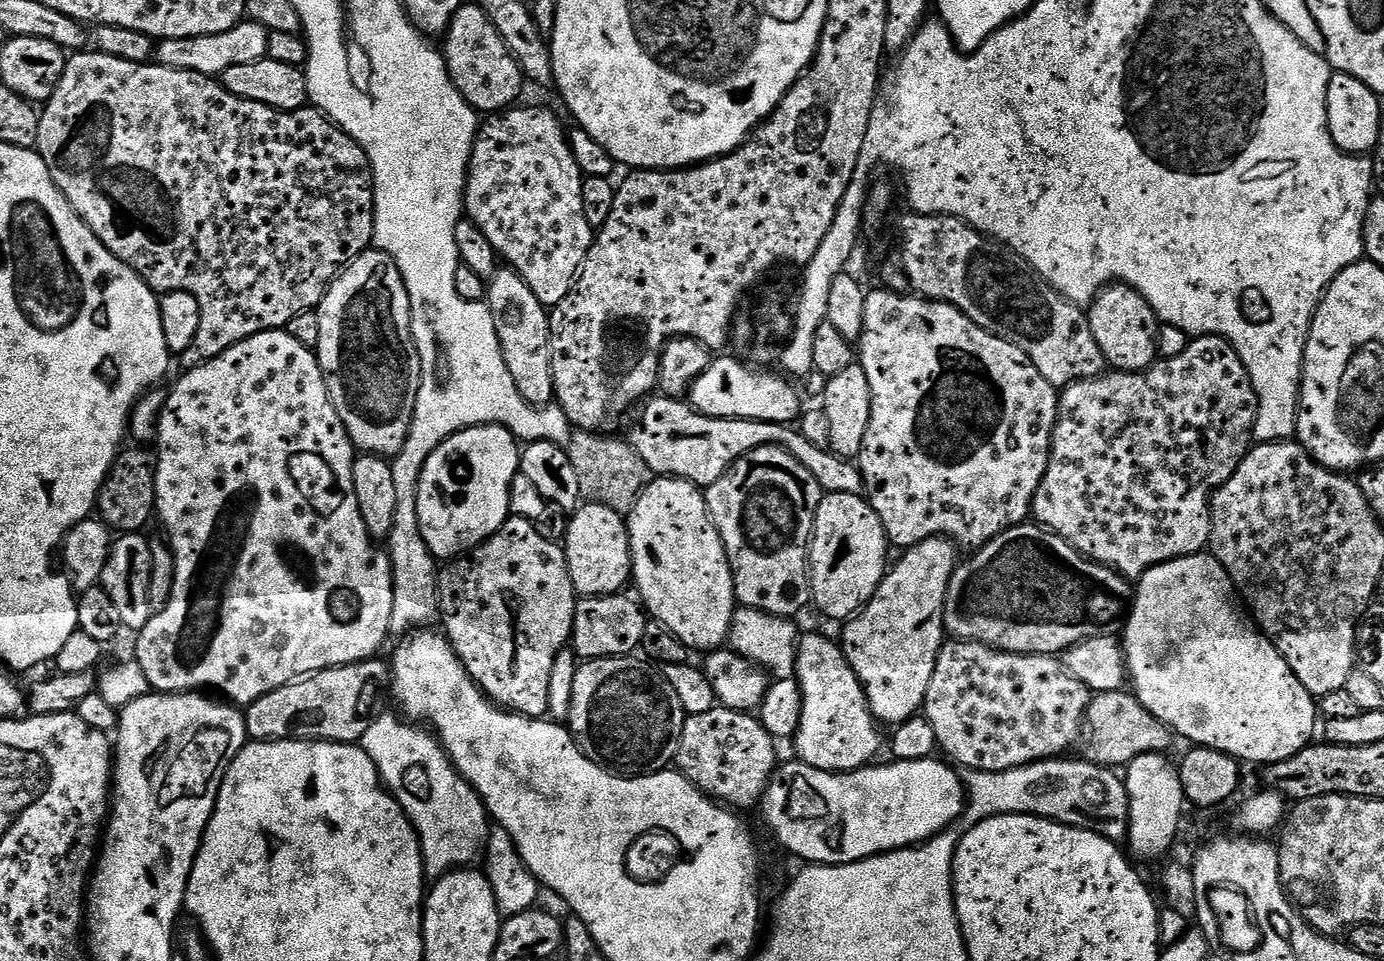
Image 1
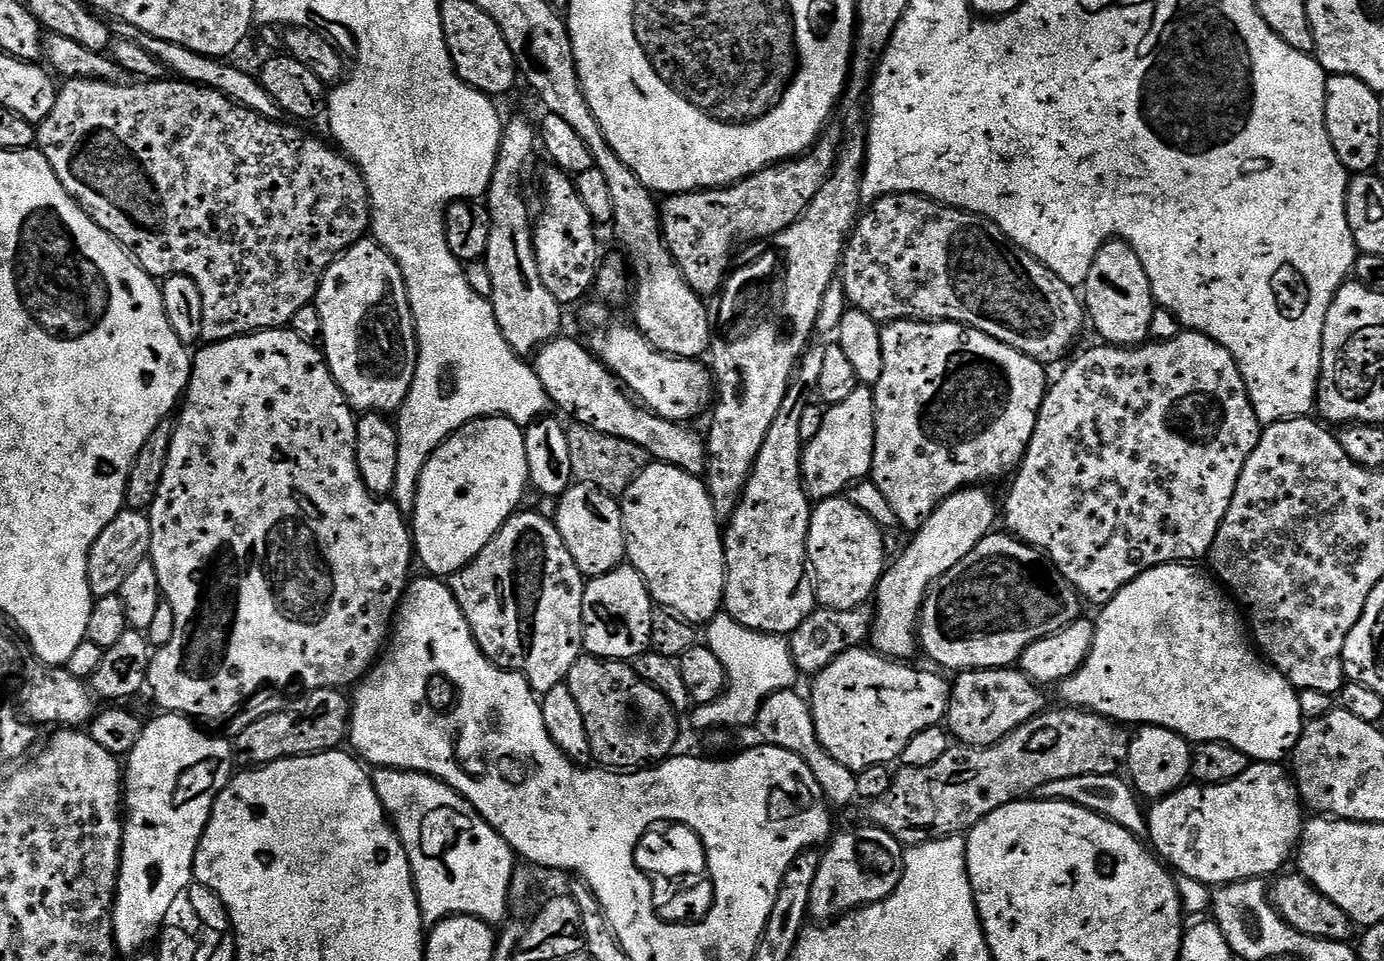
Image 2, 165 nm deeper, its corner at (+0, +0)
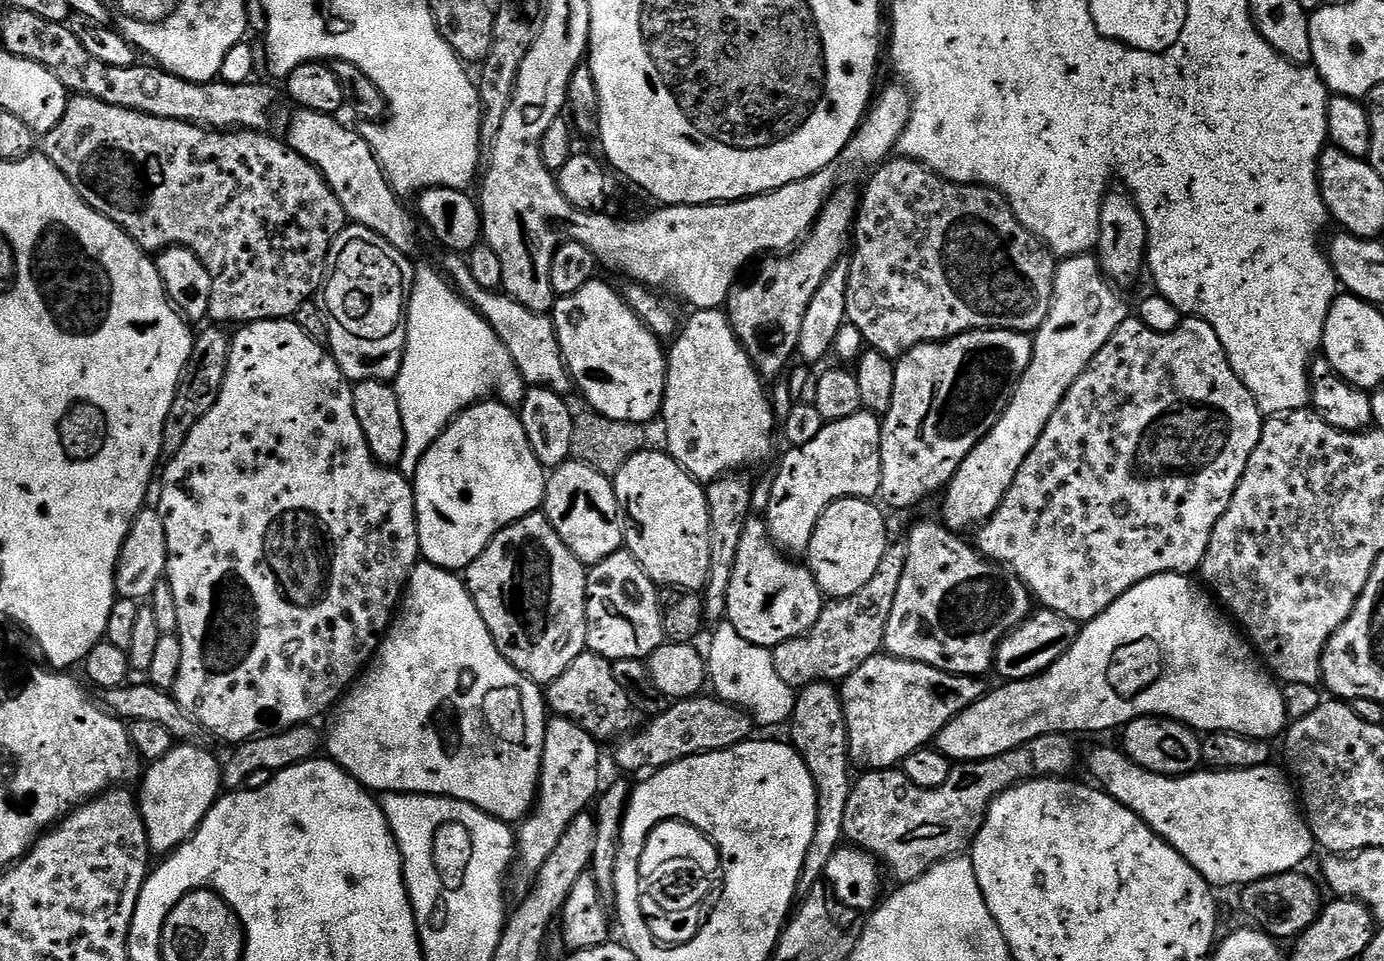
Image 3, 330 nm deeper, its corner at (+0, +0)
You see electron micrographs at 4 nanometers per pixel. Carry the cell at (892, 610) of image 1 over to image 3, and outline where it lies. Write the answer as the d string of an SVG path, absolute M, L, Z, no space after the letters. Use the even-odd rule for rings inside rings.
M1095 255L1069 256L1061 259L1056 266L1056 277L1052 283L1052 308L1046 314L1042 326L1036 329L1032 342L1032 357L1026 370L1016 381L1003 405L1002 411L993 419L992 427L988 433L979 440L966 454L966 458L956 466L956 472L943 489L944 517L942 523L945 528L960 534L963 528L975 529L984 523L996 512L1002 498L1010 490L1017 470L1026 462L1030 450L1038 442L1046 422L1054 414L1054 410L1062 402L1062 398L1074 386L1074 382L1086 370L1086 366L1106 346L1106 342L1122 326L1124 320L1129 319L1130 312L1126 305L1120 301L1120 296L1109 281L1105 280L1101 270L1100 261Z

